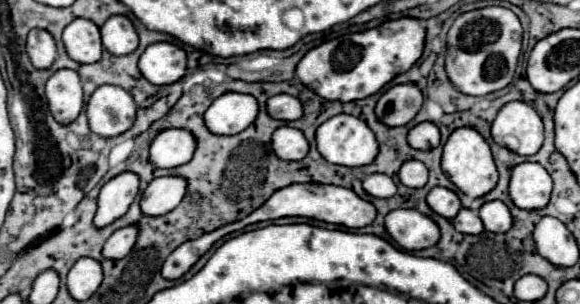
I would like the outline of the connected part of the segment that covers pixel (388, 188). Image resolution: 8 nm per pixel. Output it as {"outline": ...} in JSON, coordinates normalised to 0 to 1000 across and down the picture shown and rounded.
{"outline":[[[653,569],[633,576],[633,582],[626,589],[626,622],[629,622],[640,648],[660,648],[660,655],[678,648],[678,641],[684,635],[684,615],[681,615],[678,589],[674,589],[671,576],[653,576]]]}

